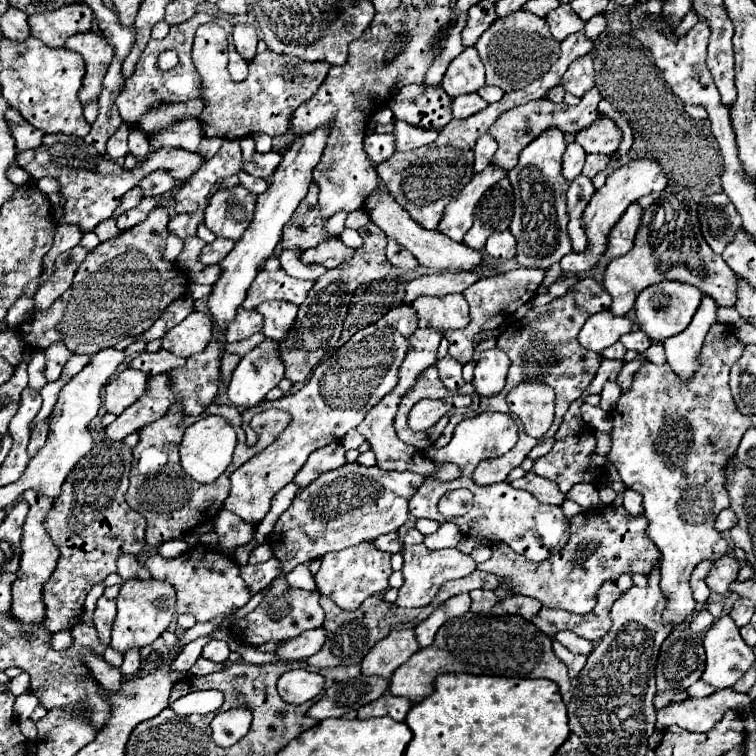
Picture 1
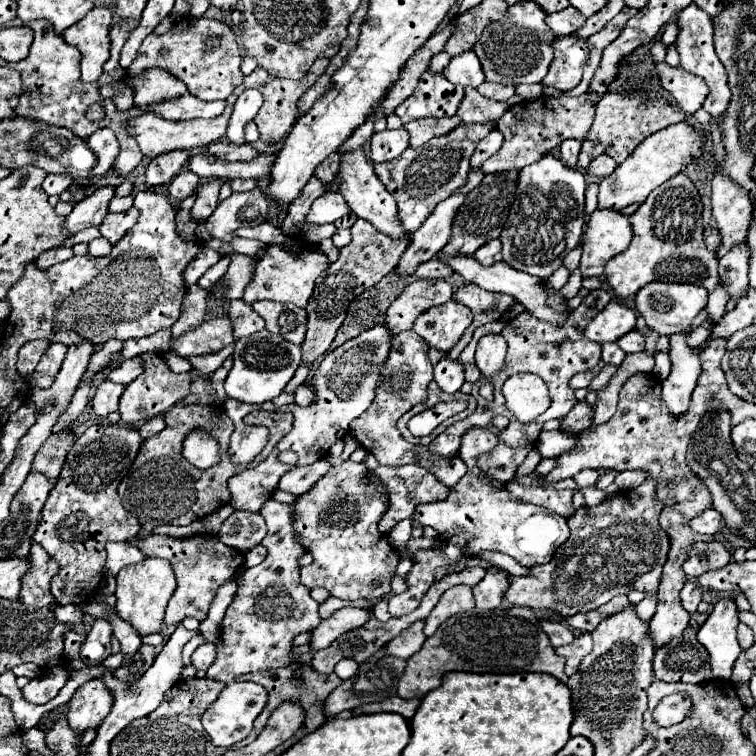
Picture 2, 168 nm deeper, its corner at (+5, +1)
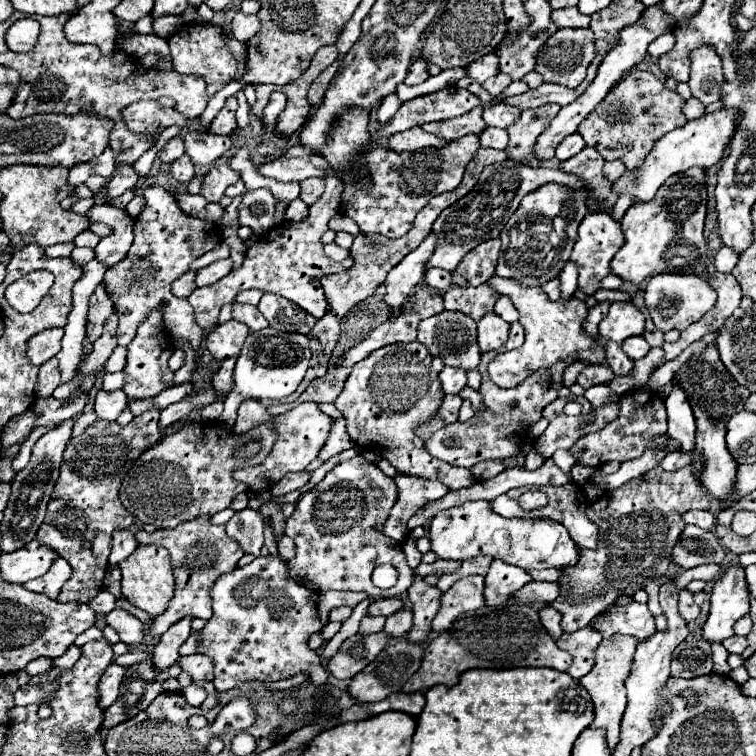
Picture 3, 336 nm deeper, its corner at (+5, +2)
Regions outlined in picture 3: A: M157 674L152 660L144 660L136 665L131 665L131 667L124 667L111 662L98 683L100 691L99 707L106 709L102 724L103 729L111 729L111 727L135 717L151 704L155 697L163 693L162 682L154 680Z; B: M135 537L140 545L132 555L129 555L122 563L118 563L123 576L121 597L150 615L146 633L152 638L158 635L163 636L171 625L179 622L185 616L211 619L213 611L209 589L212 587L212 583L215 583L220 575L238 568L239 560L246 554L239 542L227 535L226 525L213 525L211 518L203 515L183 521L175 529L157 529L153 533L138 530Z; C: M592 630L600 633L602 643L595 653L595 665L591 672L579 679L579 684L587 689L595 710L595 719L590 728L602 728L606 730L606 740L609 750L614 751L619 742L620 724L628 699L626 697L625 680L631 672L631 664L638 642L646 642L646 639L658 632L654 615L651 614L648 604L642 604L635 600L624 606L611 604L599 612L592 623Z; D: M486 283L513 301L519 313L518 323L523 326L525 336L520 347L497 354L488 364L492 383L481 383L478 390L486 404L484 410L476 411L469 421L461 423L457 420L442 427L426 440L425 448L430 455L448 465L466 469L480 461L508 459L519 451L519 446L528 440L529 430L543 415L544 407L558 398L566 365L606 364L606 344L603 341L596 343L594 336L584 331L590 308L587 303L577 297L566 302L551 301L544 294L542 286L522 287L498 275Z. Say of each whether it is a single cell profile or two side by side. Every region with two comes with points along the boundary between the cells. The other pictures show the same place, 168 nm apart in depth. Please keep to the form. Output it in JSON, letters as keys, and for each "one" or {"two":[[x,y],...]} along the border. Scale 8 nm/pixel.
{"A":{"two":[[128,667],[122,677],[119,694],[107,709]]},"B":{"two":[[140,544],[153,543],[166,550],[174,579],[173,594],[166,608],[150,618]]},"C":{"two":[[602,640],[604,638],[608,639],[622,634],[629,634],[637,642]]},"D":{"two":[[565,365],[559,361],[549,368],[539,369],[513,387],[501,387],[492,382]]}}

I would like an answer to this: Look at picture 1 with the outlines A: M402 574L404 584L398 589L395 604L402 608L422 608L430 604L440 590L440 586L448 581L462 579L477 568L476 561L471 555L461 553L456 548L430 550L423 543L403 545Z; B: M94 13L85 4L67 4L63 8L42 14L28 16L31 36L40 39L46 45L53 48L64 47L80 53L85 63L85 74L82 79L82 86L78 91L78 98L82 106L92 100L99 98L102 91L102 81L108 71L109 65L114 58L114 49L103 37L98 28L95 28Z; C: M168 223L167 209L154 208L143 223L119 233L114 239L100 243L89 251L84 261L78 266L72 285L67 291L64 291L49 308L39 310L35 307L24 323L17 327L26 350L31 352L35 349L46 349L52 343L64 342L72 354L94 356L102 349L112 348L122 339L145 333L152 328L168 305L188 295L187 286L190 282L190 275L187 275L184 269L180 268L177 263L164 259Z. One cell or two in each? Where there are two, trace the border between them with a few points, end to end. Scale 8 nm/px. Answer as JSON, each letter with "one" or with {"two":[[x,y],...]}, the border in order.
{"A":"one","B":{"two":[[94,28],[86,32],[77,32],[70,36],[63,43],[63,46]]},"C":"one"}

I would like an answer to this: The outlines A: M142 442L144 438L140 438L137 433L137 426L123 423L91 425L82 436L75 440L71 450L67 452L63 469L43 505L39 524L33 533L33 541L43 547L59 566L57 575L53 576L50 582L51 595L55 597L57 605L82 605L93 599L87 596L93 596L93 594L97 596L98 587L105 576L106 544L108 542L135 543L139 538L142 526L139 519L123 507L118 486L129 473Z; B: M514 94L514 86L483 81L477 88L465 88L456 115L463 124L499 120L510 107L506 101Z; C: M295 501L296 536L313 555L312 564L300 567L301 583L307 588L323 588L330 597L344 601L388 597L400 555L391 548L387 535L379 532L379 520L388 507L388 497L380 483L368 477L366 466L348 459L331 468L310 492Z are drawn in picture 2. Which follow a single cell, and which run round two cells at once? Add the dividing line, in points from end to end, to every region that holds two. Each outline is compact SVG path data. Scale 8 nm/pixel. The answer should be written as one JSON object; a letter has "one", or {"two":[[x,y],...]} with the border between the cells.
{"A":"one","B":{"two":[[476,88],[487,98],[505,101]]},"C":"one"}

